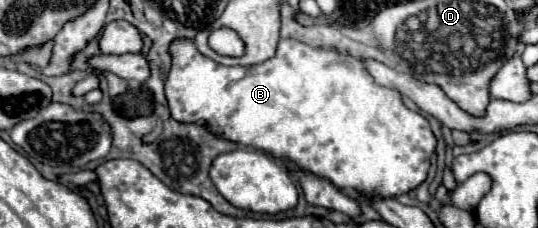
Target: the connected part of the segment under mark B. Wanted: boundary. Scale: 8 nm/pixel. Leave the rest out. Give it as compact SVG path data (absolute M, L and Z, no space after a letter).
M173 40L173 44L169 44L169 54L171 54L171 72L167 74L167 80L165 80L165 96L167 96L167 102L169 102L169 110L171 110L171 116L177 120L177 122L183 122L183 124L193 124L193 122L203 122L209 132L213 132L215 136L225 136L225 140L231 140L231 142L241 142L243 146L251 146L255 150L261 150L273 158L281 158L281 160L289 160L289 162L295 162L297 168L301 168L303 172L309 172L309 174L315 174L319 178L325 178L329 180L331 184L335 184L337 188L355 188L367 196L381 196L381 198L391 198L391 196L399 196L399 194L405 194L409 190L413 190L415 186L419 186L425 178L427 178L427 172L429 172L429 156L435 152L435 146L437 146L437 140L429 128L429 122L419 114L419 112L413 112L409 110L403 102L401 102L401 94L397 90L391 90L391 88L385 88L385 86L379 86L367 72L367 68L363 66L363 62L351 54L345 54L345 52L337 52L335 48L313 48L309 44L303 44L299 40L279 40L279 46L277 46L277 54L273 58L269 58L267 62L261 62L261 64L255 64L255 66L223 66L223 64L217 64L215 60L203 56L195 42L193 40Z

